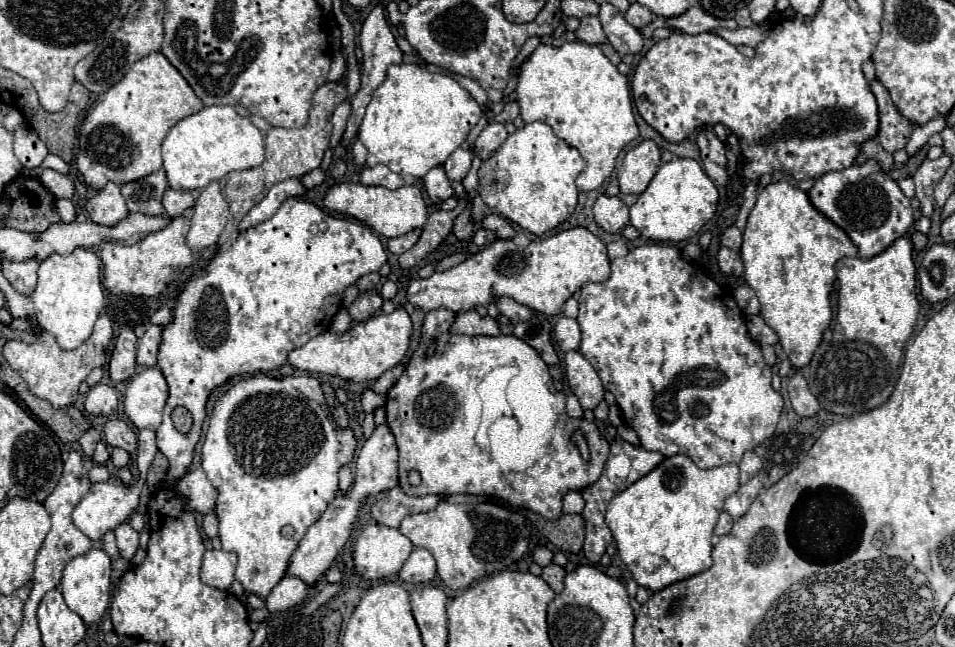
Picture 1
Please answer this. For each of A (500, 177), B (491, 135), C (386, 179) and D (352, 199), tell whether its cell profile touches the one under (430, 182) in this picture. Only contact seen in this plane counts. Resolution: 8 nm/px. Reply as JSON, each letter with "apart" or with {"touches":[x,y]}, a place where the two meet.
{"A":"apart","B":"apart","C":"apart","D":{"touches":[424,193]}}

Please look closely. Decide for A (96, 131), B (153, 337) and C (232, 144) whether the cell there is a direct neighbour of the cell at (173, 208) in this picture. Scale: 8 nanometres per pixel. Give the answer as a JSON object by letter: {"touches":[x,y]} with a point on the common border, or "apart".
{"A":"apart","B":"apart","C":{"touches":[181,189]}}

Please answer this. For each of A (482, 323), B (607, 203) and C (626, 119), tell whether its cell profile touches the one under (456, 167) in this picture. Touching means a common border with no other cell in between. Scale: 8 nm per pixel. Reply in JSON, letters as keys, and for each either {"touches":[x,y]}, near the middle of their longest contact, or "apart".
{"A":"apart","B":"apart","C":"apart"}

